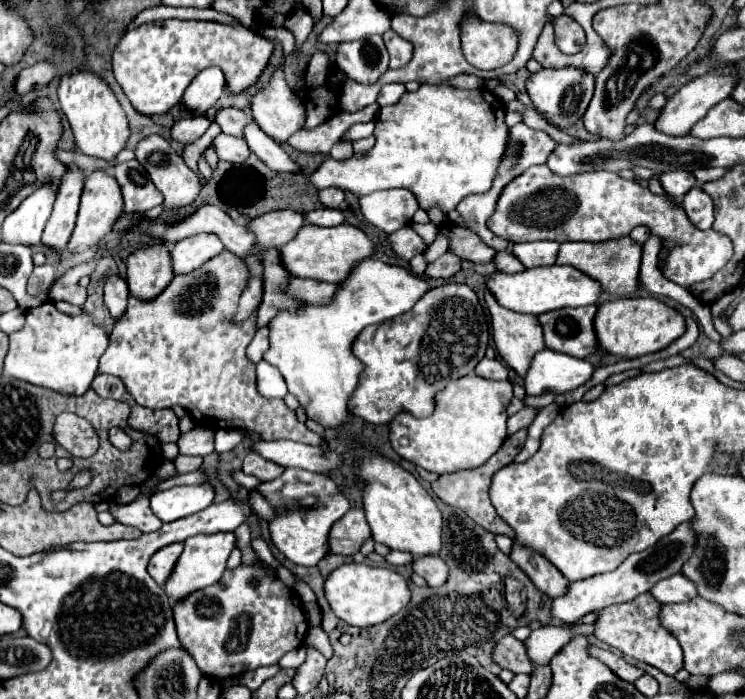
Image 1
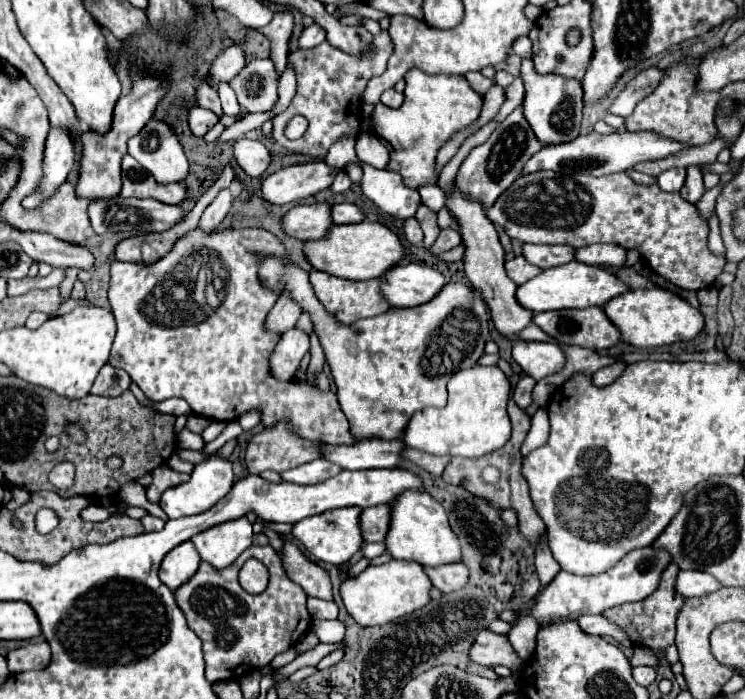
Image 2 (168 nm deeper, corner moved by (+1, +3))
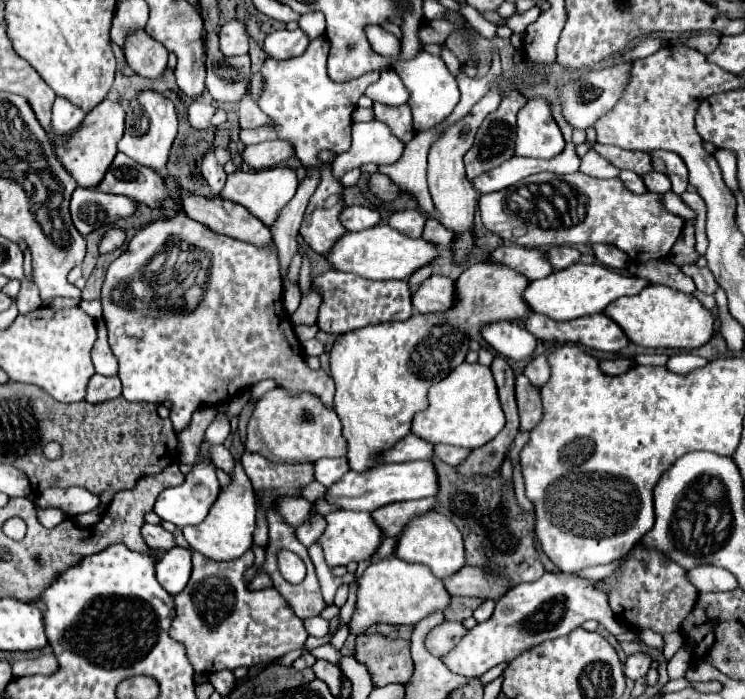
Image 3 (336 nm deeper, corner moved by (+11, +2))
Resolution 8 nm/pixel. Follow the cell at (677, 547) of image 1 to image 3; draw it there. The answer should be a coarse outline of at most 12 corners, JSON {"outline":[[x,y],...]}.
{"outline":[[571,573],[513,587],[441,661],[483,675],[589,619],[608,596]]}

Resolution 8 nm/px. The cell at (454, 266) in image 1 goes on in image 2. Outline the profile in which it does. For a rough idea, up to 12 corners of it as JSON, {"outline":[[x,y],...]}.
{"outline":[[453,228],[441,230],[431,246],[431,256],[441,256],[461,244]]}

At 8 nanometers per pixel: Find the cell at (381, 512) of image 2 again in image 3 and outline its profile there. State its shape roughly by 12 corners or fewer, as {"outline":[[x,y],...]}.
{"outline":[[435,497],[391,503],[373,511],[385,537],[435,507]]}

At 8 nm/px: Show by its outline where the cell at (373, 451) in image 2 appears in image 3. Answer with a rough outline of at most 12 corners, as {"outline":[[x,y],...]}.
{"outline":[[409,433],[381,463],[405,463],[433,457],[433,443]]}

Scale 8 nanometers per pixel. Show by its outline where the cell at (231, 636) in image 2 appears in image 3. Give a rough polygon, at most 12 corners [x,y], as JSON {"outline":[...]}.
{"outline":[[193,551],[169,635],[197,673],[301,649],[273,587],[245,587],[253,551]]}

